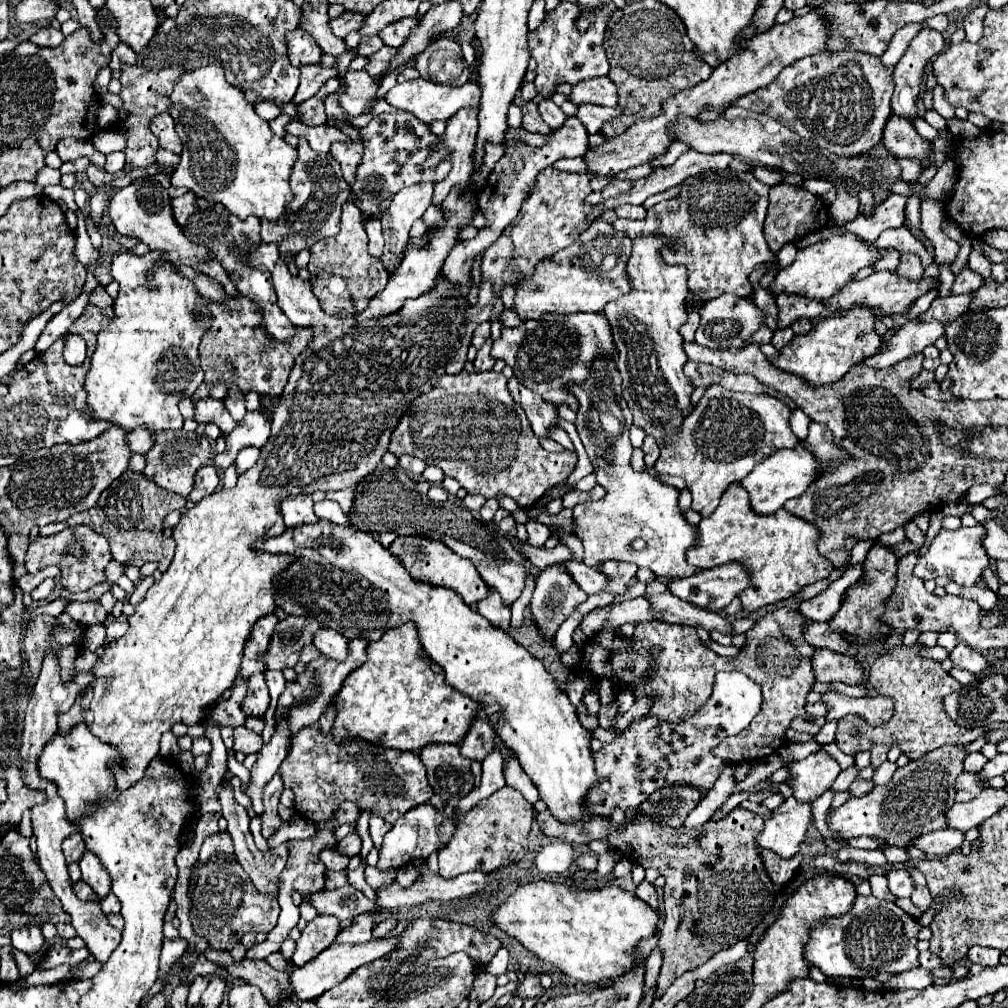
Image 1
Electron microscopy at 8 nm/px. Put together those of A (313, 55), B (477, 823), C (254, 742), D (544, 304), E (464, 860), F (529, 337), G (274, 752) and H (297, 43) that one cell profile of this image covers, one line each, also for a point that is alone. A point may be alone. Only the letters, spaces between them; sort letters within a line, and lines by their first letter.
A H
B E
C
D
F
G

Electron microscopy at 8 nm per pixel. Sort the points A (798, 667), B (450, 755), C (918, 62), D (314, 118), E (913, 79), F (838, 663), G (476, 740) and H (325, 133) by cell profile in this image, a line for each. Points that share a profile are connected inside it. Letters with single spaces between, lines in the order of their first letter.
A
B
C E
D
F
G
H

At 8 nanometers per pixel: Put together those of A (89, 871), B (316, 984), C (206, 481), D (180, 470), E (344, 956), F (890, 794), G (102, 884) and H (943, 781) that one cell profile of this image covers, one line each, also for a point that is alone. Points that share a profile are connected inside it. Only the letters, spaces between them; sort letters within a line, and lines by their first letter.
A G
B E
C
D
F H

